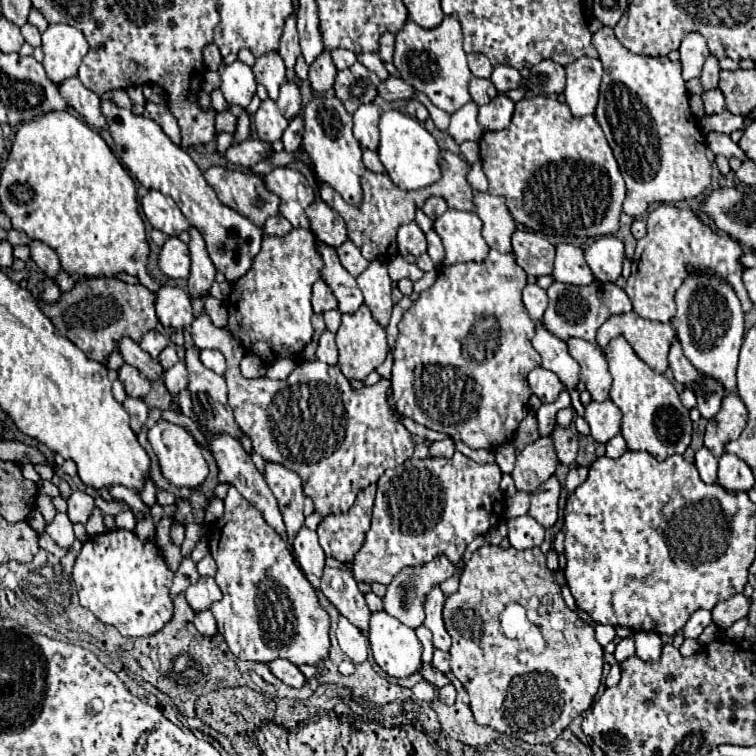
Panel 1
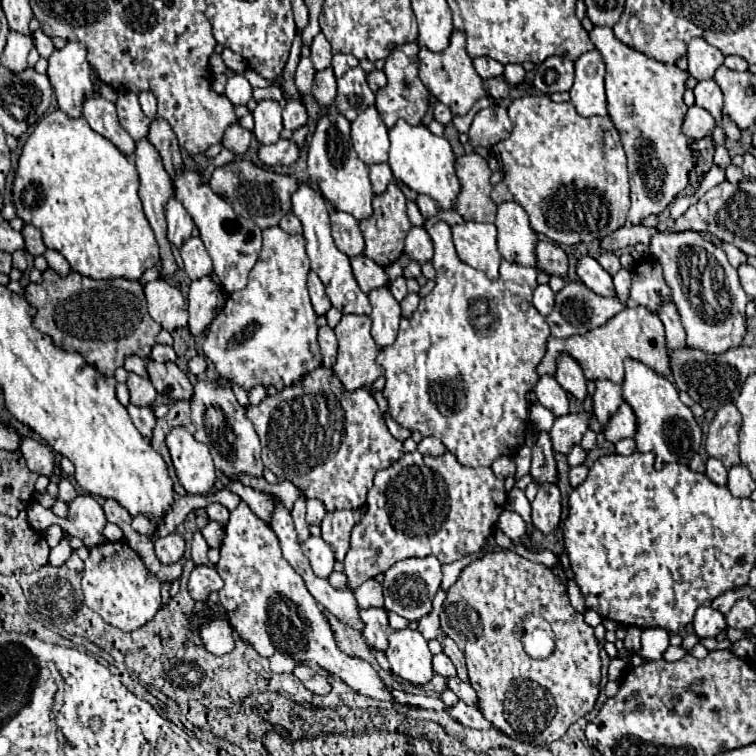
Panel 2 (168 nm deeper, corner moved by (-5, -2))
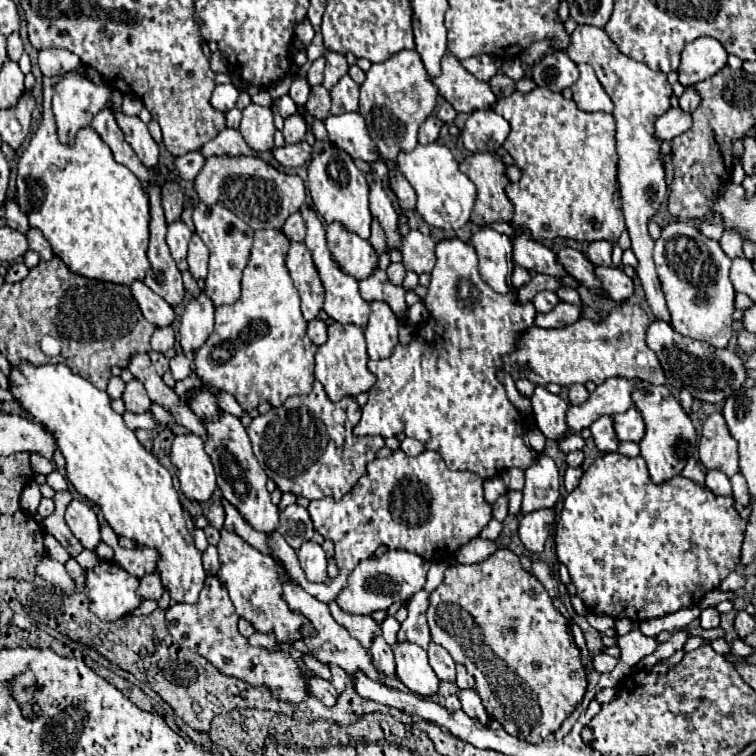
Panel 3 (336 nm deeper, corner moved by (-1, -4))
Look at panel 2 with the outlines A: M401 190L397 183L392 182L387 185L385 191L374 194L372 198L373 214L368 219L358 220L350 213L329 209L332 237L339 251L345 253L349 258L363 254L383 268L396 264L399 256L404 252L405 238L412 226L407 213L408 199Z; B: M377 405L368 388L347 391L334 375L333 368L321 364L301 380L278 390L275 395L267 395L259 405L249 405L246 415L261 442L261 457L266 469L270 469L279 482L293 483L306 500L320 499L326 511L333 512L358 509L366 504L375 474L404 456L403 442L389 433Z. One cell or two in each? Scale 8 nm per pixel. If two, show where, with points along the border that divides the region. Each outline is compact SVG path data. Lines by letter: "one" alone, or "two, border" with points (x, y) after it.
A: two, border (358, 220), (358, 227), (364, 244), (362, 253)
B: one

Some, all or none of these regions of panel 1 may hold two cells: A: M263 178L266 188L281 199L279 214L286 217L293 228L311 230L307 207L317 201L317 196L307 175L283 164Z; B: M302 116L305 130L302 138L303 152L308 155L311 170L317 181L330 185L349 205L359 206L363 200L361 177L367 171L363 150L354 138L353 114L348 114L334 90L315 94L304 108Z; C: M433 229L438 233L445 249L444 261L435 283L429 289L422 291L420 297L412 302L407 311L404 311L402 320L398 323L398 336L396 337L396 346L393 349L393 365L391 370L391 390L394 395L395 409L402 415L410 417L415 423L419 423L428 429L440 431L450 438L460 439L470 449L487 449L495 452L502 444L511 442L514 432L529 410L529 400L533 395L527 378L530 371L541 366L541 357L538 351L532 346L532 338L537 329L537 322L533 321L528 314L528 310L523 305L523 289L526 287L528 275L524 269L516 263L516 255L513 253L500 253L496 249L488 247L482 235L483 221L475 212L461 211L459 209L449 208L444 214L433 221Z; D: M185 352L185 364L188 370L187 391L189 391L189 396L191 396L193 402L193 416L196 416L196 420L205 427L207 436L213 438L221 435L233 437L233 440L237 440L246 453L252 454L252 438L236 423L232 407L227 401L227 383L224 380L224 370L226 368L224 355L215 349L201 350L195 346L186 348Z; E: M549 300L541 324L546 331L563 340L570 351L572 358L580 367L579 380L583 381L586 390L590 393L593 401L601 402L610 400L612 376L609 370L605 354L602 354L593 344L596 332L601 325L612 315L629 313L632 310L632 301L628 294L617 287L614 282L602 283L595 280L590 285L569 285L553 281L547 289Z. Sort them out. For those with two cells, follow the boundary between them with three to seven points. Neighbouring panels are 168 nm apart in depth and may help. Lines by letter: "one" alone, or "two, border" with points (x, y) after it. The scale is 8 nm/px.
A: one
B: one
C: two, border (490, 247), (485, 257), (479, 262), (460, 262), (441, 268)
D: two, border (200, 349), (199, 360), (206, 367), (223, 376)
E: two, border (564, 341), (571, 337), (579, 337), (592, 343)

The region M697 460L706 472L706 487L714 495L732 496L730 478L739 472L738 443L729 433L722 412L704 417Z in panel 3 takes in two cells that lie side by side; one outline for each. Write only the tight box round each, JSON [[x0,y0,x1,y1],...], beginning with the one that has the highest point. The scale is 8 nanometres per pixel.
[[697,412,739,477],[706,470,732,497]]

